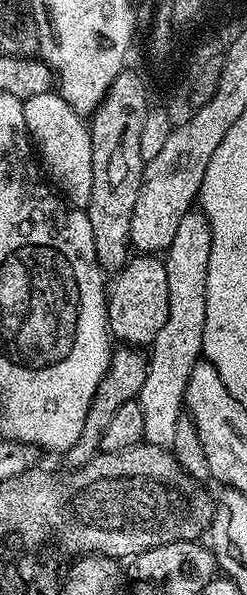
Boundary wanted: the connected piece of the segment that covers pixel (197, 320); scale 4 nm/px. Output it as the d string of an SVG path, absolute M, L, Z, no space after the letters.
M190 211L185 214L183 218L180 219L179 225L176 226L175 238L172 241L172 245L169 247L169 250L165 253L165 268L167 269L167 281L168 281L168 315L167 321L164 322L163 327L156 334L156 340L151 344L151 352L148 358L148 366L145 383L138 395L137 402L140 407L143 409L143 421L144 421L144 440L148 443L155 444L157 446L172 446L176 422L179 421L179 417L184 412L184 403L185 403L185 393L187 387L187 381L190 380L190 371L191 369L199 362L202 354L202 337L203 337L203 326L206 325L206 273L207 265L210 263L210 249L211 249L211 233L210 225L207 223L204 215L199 211Z

